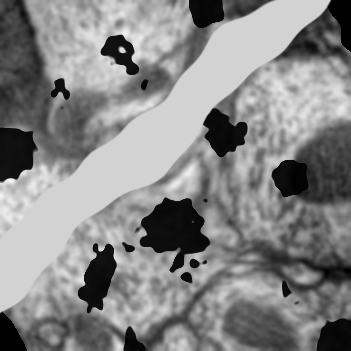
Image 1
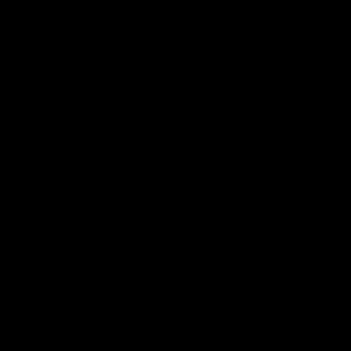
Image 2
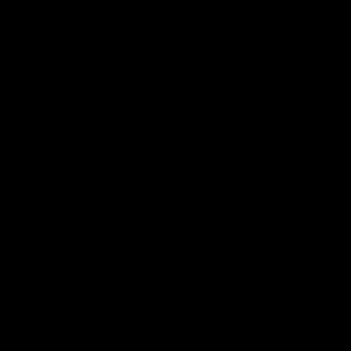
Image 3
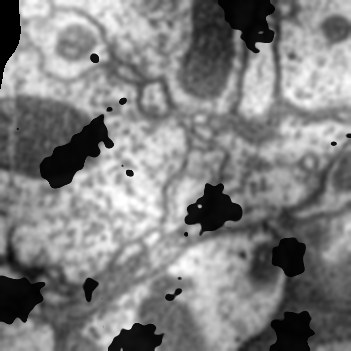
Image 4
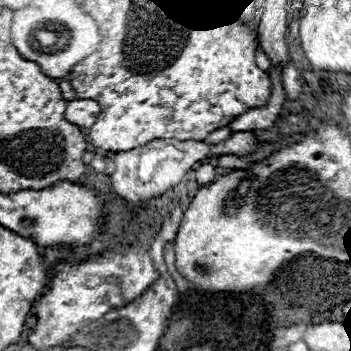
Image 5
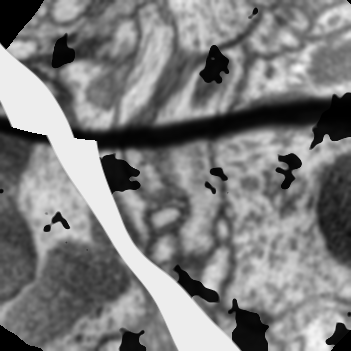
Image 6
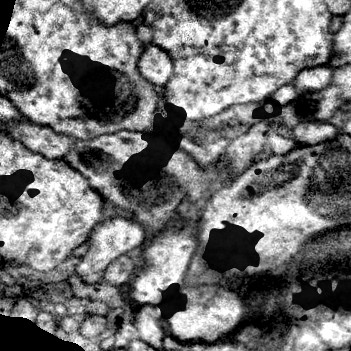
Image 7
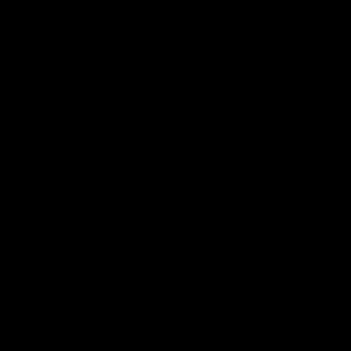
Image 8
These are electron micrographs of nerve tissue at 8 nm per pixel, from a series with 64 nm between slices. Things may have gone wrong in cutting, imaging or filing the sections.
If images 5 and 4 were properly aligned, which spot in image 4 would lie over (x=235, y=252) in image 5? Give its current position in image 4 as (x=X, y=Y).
(x=243, y=294)

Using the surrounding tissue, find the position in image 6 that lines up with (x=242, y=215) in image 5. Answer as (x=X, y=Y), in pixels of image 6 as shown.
(x=94, y=244)

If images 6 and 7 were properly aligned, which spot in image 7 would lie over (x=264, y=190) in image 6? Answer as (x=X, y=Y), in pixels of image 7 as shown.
(x=234, y=70)

